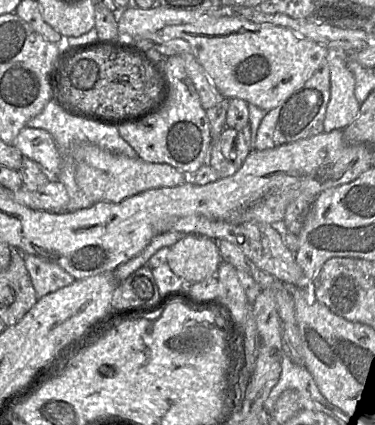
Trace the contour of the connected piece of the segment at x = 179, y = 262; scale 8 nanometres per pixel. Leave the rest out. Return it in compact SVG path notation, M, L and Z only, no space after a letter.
M186 235L170 247L166 263L188 285L215 276L222 261L216 241Z

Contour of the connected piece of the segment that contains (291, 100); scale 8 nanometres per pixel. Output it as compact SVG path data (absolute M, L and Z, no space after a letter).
M328 59L320 65L312 77L298 87L286 100L266 112L256 133L254 149L270 149L324 132L323 123L329 98L330 67Z

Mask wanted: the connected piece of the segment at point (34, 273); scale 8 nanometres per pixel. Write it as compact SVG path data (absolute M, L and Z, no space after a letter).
M25 254L24 263L38 299L75 281L62 267L47 259Z

